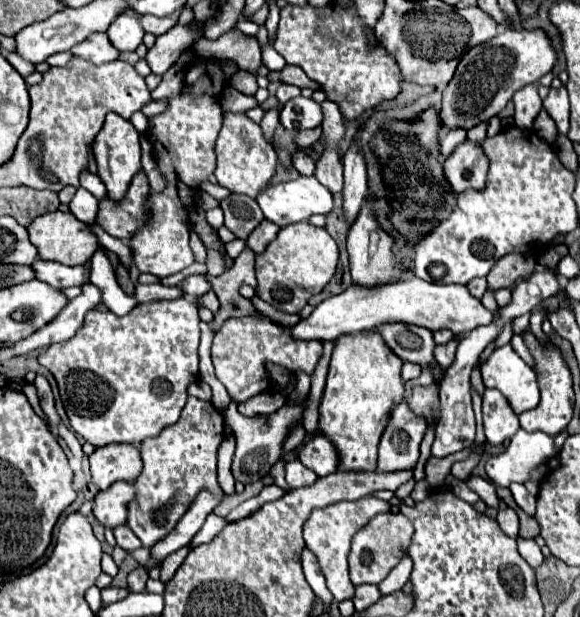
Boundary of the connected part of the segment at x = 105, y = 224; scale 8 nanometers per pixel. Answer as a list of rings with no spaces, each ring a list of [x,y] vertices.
[[[139,171],[121,201],[113,201],[111,197],[105,197],[99,201],[97,211],[97,225],[103,227],[109,235],[127,241],[131,233],[139,225],[145,223],[145,197],[149,193],[149,183],[143,171]]]

